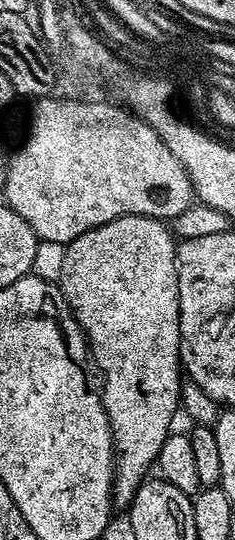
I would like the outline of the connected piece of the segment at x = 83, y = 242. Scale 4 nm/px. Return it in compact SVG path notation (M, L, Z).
M123 216L123 217L122 217L122 218L118 218L118 219L117 219L117 220L111 220L111 221L110 221L110 222L106 222L106 223L105 223L105 224L103 224L103 225L102 225L102 226L98 226L98 227L97 227L97 228L95 228L95 229L94 229L94 230L90 230L90 231L89 231L89 232L87 232L87 233L86 233L86 234L82 234L82 235L81 235L81 236L79 236L79 237L78 237L78 238L74 238L74 239L73 239L73 240L71 240L71 242L69 242L69 244L68 244L68 245L67 245L67 246L66 246L66 247L65 247L65 257L64 257L64 259L63 259L63 261L62 261L62 272L61 272L61 276L60 276L60 279L59 279L59 281L58 281L58 283L59 283L59 285L60 285L60 289L61 289L61 290L62 290L62 294L63 294L63 295L64 295L64 297L65 297L65 298L66 298L66 302L67 302L67 303L68 303L68 304L69 304L69 306L70 306L70 307L72 307L72 312L73 312L73 313L74 313L74 315L75 315L75 316L76 316L76 321L77 321L77 322L78 322L78 323L80 323L80 328L81 328L81 329L82 329L82 331L84 331L84 337L85 337L85 338L87 338L87 340L88 340L88 346L89 346L89 349L90 349L90 356L91 356L91 359L92 359L92 360L93 360L93 361L94 361L94 364L95 364L95 367L96 367L96 368L97 368L97 369L98 369L98 372L99 372L99 368L98 368L98 367L100 367L100 372L101 372L101 374L102 374L102 375L104 375L104 384L103 384L103 380L102 380L102 395L103 395L103 398L104 398L104 409L105 409L105 410L106 410L106 414L107 414L107 415L108 415L108 421L109 421L109 422L110 422L110 430L111 430L111 431L112 431L112 442L113 442L113 444L115 444L115 445L116 445L116 471L115 471L115 473L114 473L114 475L113 475L113 477L112 477L112 499L113 499L113 501L114 501L114 504L115 504L115 507L116 507L116 508L117 508L117 509L120 509L120 510L124 510L124 509L127 509L127 507L128 507L128 505L129 505L129 504L131 504L131 502L132 502L132 499L133 499L133 498L134 498L134 494L135 494L135 493L136 493L136 491L138 491L138 489L139 489L139 488L140 488L140 485L141 485L141 483L142 483L142 481L143 481L143 480L144 480L144 479L145 479L145 477L147 477L147 476L148 476L148 475L149 475L149 472L150 472L150 469L151 469L151 468L152 468L152 467L153 467L153 465L155 465L155 462L156 462L156 459L157 459L157 458L158 458L158 450L162 450L162 442L166 442L166 438L167 438L167 437L168 437L168 435L169 435L169 434L170 434L170 433L171 433L171 432L172 432L172 431L173 431L173 428L172 428L172 419L174 419L174 418L175 418L175 416L176 416L176 408L177 408L177 412L178 412L178 409L179 409L179 408L180 408L180 407L181 407L181 402L180 402L180 390L181 390L181 387L182 387L182 365L181 365L181 363L180 363L180 303L179 303L179 302L178 302L178 274L177 274L177 273L176 273L176 245L177 245L177 241L176 241L176 240L175 240L175 239L174 239L174 236L173 236L173 233L172 233L172 232L171 232L171 231L170 231L170 228L169 228L169 225L168 225L168 224L167 224L167 223L165 223L165 221L163 221L163 220L155 220L155 219L154 219L154 218L150 218L150 217L149 217L149 216Z

